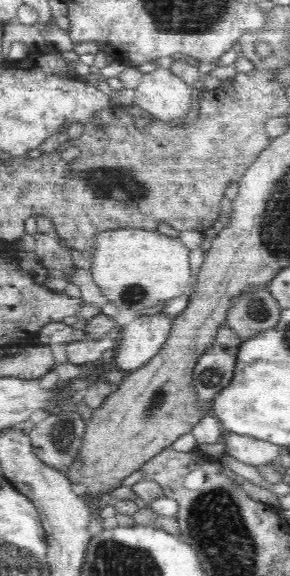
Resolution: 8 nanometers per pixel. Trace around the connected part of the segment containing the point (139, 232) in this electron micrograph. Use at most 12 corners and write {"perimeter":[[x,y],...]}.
{"perimeter":[[125,227],[96,236],[92,276],[119,310],[188,292],[179,238]]}

